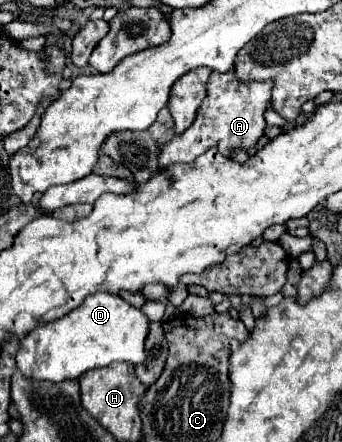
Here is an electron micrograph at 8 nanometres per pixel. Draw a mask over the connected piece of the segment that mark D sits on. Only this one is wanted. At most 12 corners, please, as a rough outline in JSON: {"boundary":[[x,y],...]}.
{"boundary":[[90,294],[20,340],[24,376],[80,378],[140,364],[150,326],[118,294]]}

